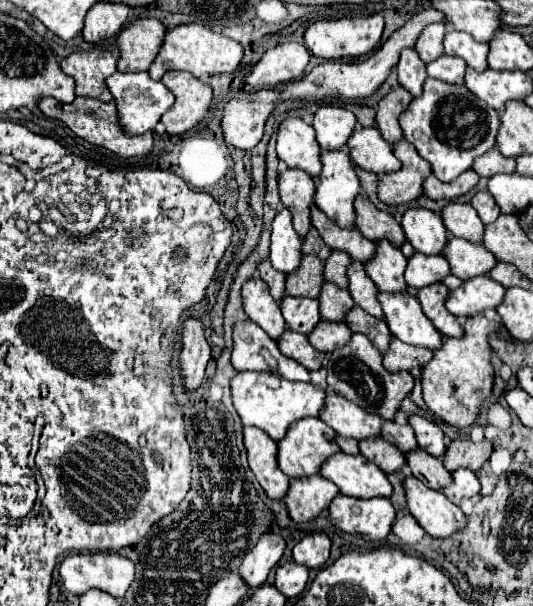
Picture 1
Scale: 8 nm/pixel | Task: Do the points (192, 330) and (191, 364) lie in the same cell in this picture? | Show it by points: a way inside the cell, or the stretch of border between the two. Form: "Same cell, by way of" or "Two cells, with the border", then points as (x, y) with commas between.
Same cell, by way of (192, 357)

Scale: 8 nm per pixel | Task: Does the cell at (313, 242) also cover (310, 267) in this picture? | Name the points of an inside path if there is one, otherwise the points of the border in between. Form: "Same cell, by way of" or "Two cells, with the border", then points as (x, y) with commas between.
Two cells, with the border (303, 254), (316, 255), (317, 257), (319, 257), (319, 259), (321, 259), (321, 261), (324, 262)

